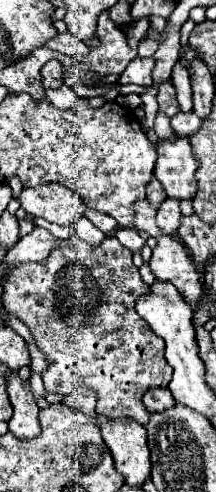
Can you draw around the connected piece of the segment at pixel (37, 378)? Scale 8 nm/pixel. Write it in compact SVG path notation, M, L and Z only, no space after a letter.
M32 373L30 375L30 387L32 387L32 393L34 393L34 397L42 403L44 401L44 393L46 393L46 389L44 389L44 383L42 383L42 375L36 375L36 373Z

